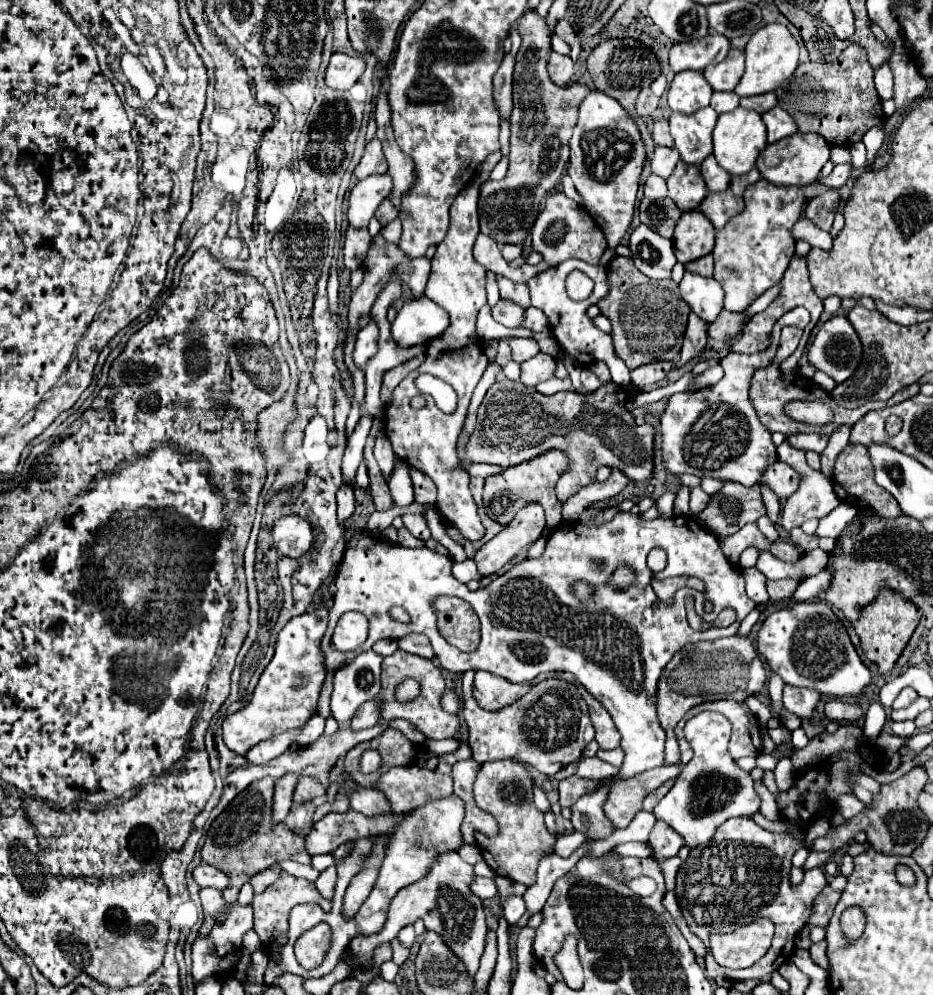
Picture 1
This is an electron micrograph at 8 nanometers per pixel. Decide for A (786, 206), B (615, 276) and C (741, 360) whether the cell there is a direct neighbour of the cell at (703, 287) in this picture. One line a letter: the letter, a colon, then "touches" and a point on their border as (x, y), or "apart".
A: touches (722, 289)
B: touches (682, 298)
C: apart

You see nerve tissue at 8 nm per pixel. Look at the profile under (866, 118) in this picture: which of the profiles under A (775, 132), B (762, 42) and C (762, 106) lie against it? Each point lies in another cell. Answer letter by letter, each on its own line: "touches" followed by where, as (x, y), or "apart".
A: touches (790, 116)
B: touches (786, 78)
C: touches (776, 97)

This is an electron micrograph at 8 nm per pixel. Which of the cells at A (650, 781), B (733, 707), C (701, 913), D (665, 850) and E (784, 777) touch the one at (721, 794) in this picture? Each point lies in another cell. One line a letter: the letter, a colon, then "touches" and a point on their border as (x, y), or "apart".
A: touches (679, 773)
B: touches (729, 735)
C: touches (720, 825)
D: touches (672, 829)
E: apart

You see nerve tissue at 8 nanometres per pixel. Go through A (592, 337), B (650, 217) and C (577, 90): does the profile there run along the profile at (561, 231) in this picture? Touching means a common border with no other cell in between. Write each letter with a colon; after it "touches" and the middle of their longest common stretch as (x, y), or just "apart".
A: touches (574, 258)
B: apart
C: touches (541, 208)

